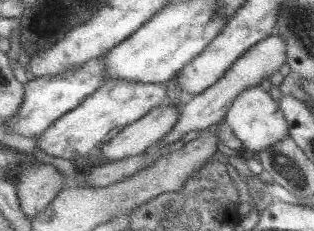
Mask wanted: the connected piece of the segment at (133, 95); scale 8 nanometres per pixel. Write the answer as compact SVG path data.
M125 79L105 80L89 99L52 124L39 138L38 147L51 156L76 160L101 146L105 134L109 134L115 126L126 127L137 122L165 102L168 102L167 84L145 84Z

